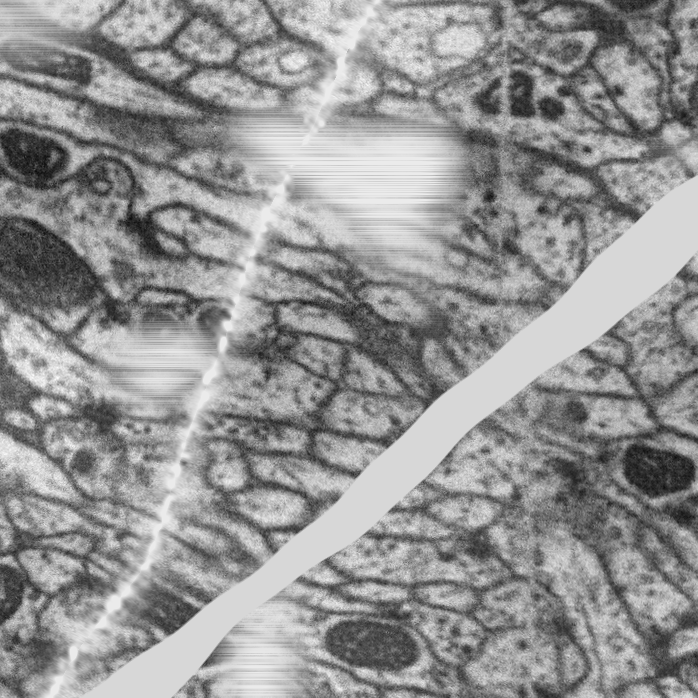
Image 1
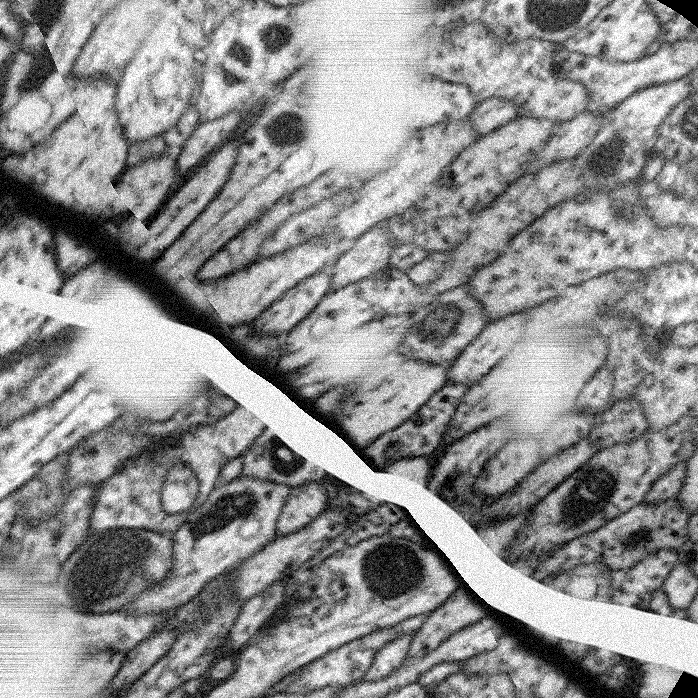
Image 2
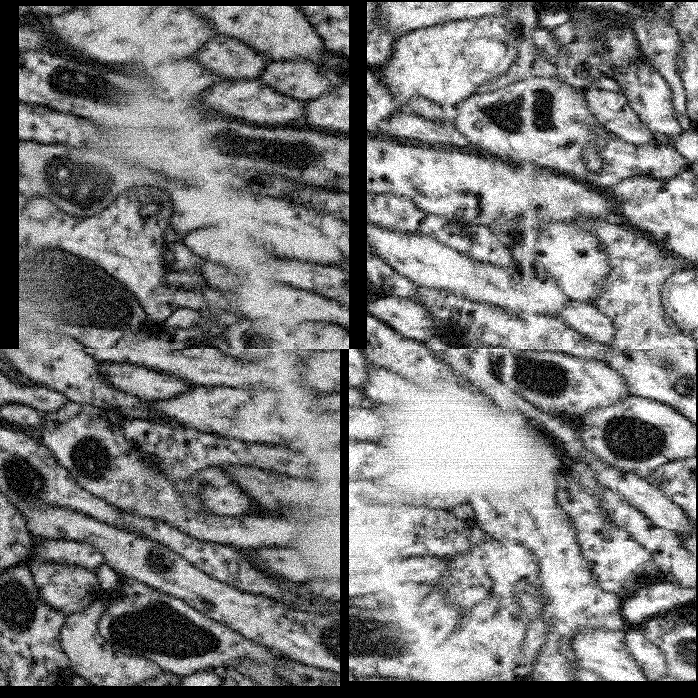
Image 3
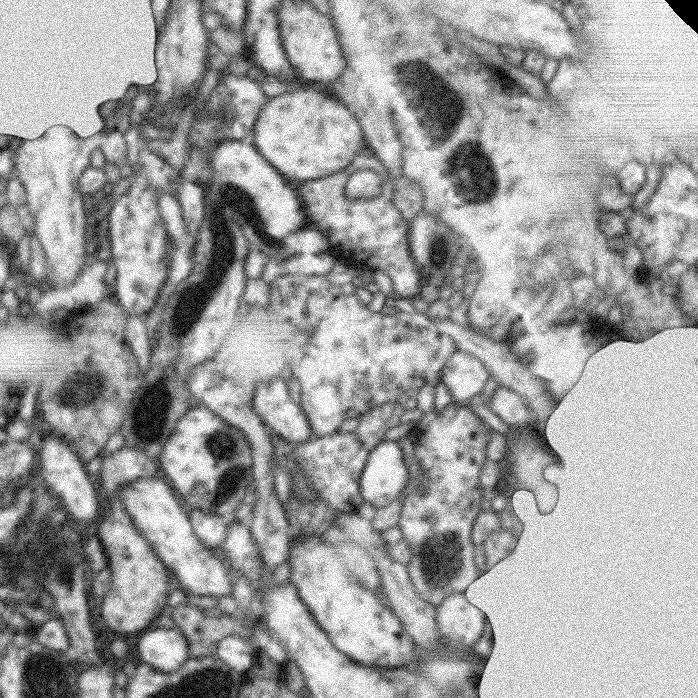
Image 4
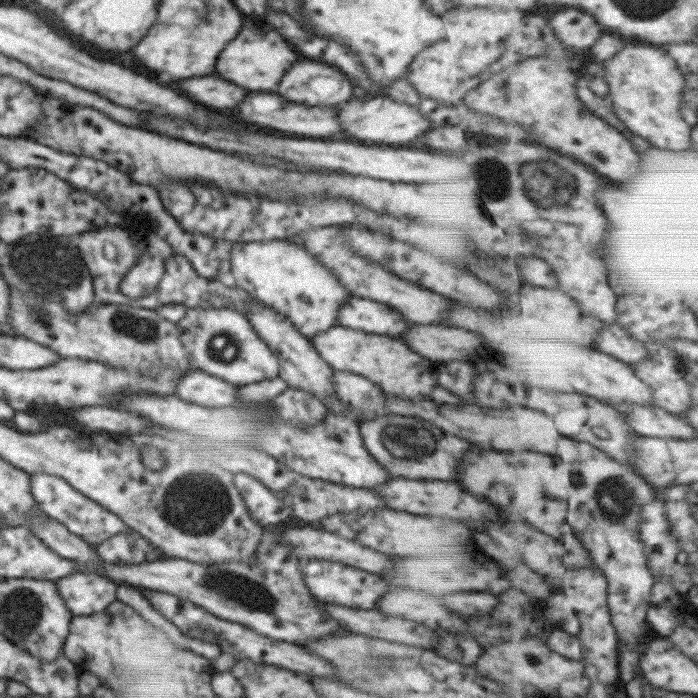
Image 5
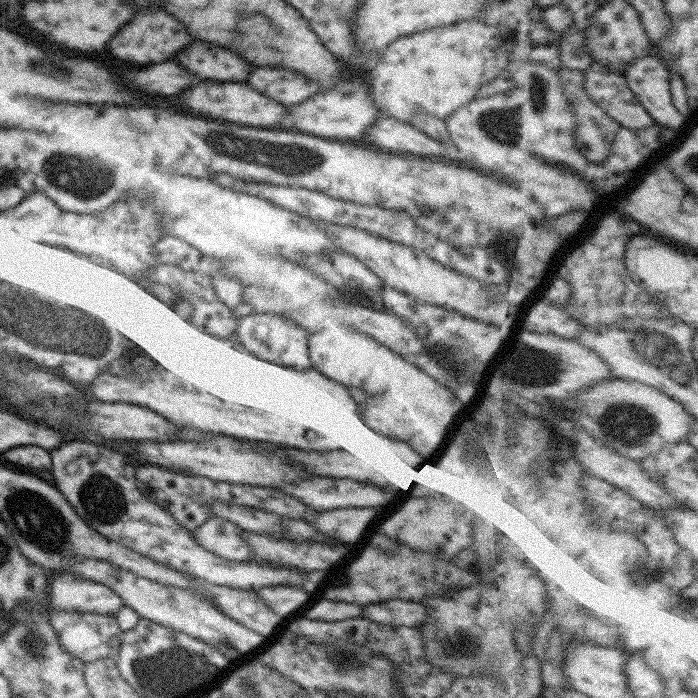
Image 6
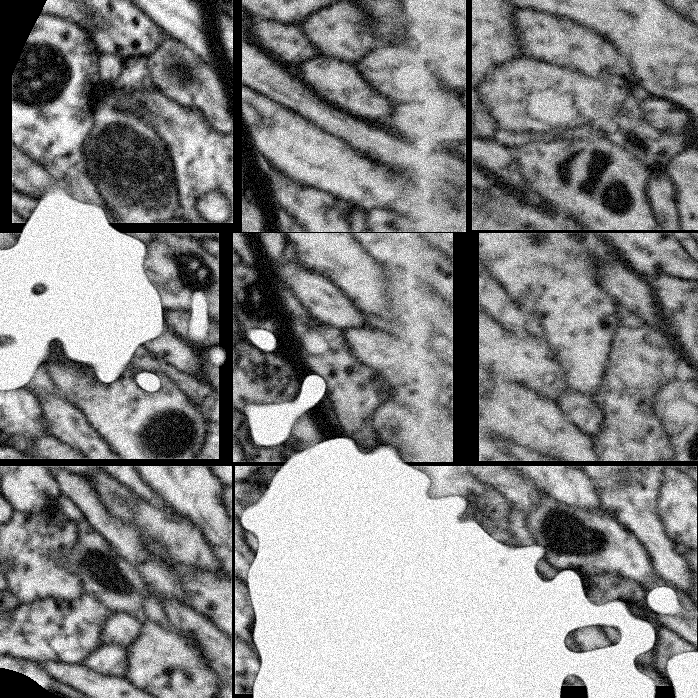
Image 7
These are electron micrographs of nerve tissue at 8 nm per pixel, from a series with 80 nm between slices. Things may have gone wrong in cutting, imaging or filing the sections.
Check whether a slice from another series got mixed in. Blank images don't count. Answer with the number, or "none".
4

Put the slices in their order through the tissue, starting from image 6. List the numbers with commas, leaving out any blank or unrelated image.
6, 3, 1, 7, 2, 5

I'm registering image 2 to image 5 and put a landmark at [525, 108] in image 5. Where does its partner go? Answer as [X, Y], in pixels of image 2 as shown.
[249, 61]

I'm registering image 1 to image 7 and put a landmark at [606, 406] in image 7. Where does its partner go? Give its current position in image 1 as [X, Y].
[636, 341]

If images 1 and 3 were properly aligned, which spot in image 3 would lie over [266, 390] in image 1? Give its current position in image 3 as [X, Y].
[282, 417]

